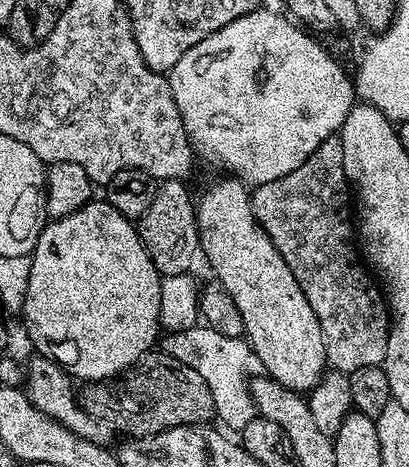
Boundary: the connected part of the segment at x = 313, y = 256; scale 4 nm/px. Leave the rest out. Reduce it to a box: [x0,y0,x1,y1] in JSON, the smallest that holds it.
[251,135,390,374]

